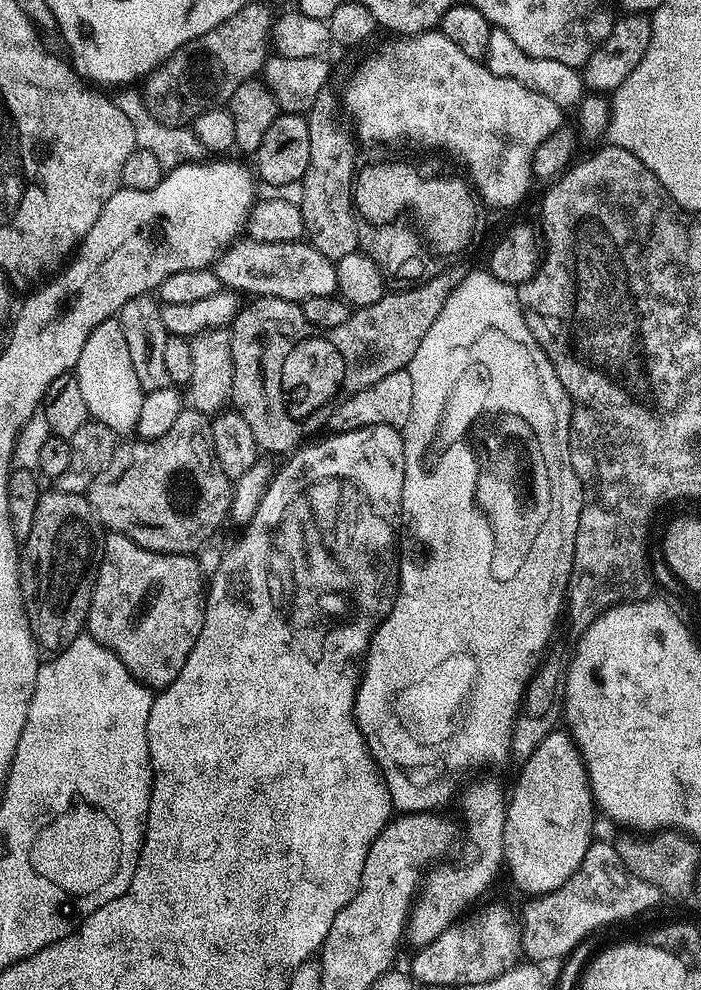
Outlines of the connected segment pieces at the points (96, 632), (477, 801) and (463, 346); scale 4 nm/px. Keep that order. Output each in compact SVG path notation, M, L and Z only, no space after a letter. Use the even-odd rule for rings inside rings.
M108 532L104 537L100 573L96 575L92 591L86 632L115 653L137 680L153 690L159 690L178 678L186 658L190 658L190 650L194 650L194 642L198 642L198 630L202 630L204 625L205 599L206 576L199 569L195 555L151 552L121 532Z
M494 781L474 787L464 798L464 814L468 818L470 836L464 844L464 853L457 864L449 868L433 871L423 885L422 893L416 898L412 914L408 920L406 933L417 949L434 942L440 934L457 923L456 915L464 906L482 895L502 872L504 863L504 814L506 811L506 792Z
M486 270L481 272L469 271L458 282L454 294L446 298L446 306L442 306L442 314L434 318L434 326L422 338L422 346L418 346L418 354L408 363L410 382L414 382L414 406L412 407L412 420L402 430L404 438L404 481L402 482L402 502L398 524L402 531L398 536L398 587L396 599L392 602L392 609L382 623L376 627L376 632L368 642L368 651L362 657L362 671L356 686L356 725L363 734L364 741L368 744L372 756L376 759L381 774L384 776L386 786L390 790L392 807L397 813L407 814L421 810L440 810L443 804L448 804L455 794L456 788L452 780L460 780L464 772L476 772L479 768L496 768L499 764L509 762L512 753L512 731L516 728L517 717L520 715L520 706L524 703L524 692L533 676L537 675L542 664L542 657L546 649L553 643L552 631L556 623L561 623L562 613L566 608L568 595L568 579L572 573L572 555L574 554L575 538L572 536L572 528L578 530L576 518L576 482L578 478L574 472L568 472L571 464L570 456L564 456L564 424L570 426L572 421L572 404L564 404L566 390L562 382L558 382L558 374L554 374L554 366L550 366L550 358L546 358L544 351L538 346L534 334L526 326L524 312L520 308L520 293L517 285L498 282L491 273ZM476 412L516 412L522 414L530 424L534 424L534 430L540 434L540 447L544 452L546 464L548 464L549 478L538 478L530 472L494 472L494 478L474 480L474 460L470 450L452 450L456 444L462 444L462 432L472 422L470 416L476 416ZM484 484L494 484L494 490L498 486L504 488L504 492L510 496L512 510L526 510L532 504L538 506L538 528L534 532L534 538L528 546L528 552L510 578L498 578L494 572L496 556L500 554L498 546L498 520L496 520L496 500L488 503L484 501Z

